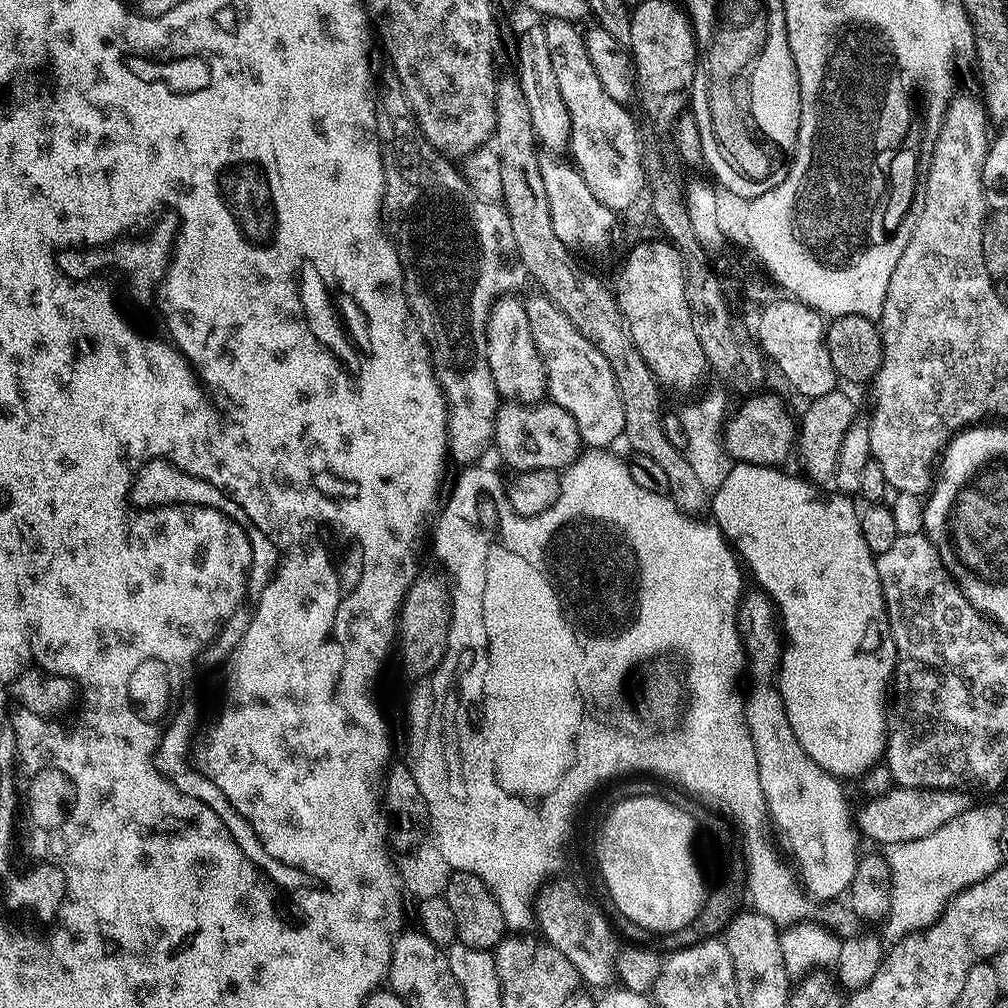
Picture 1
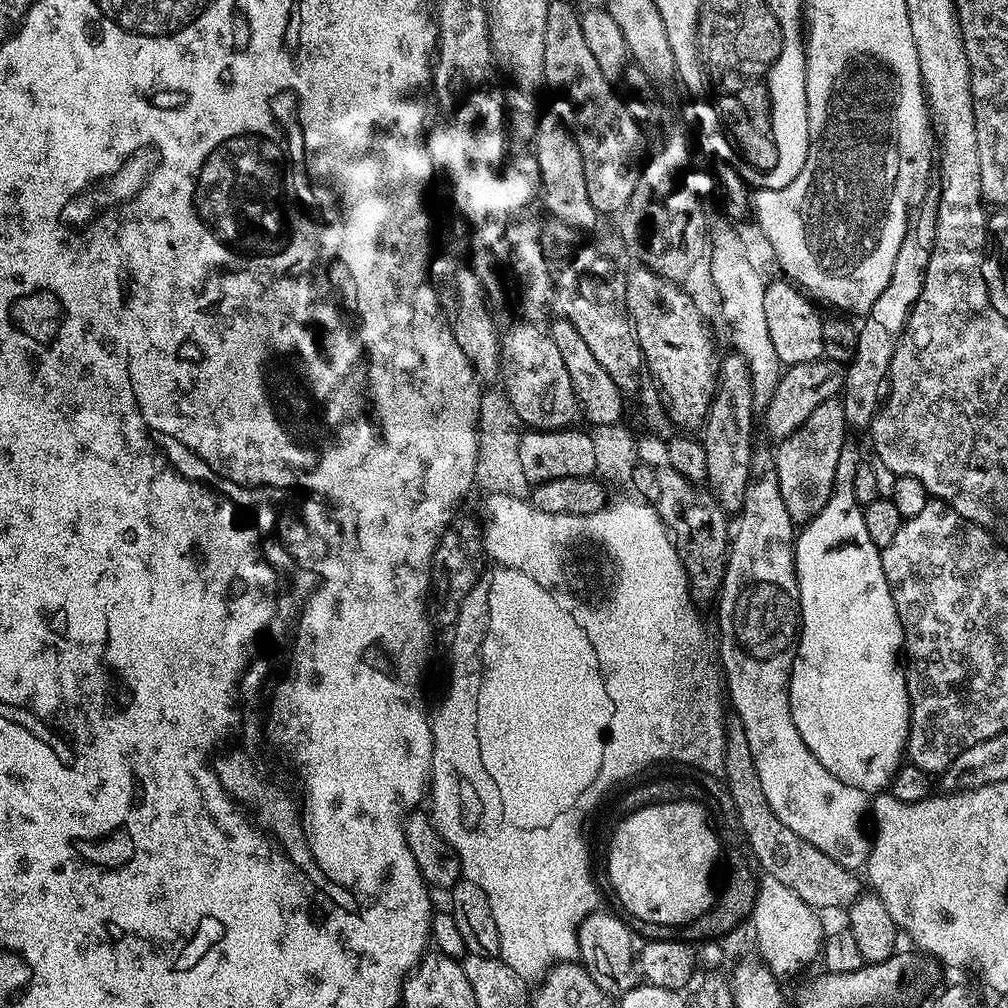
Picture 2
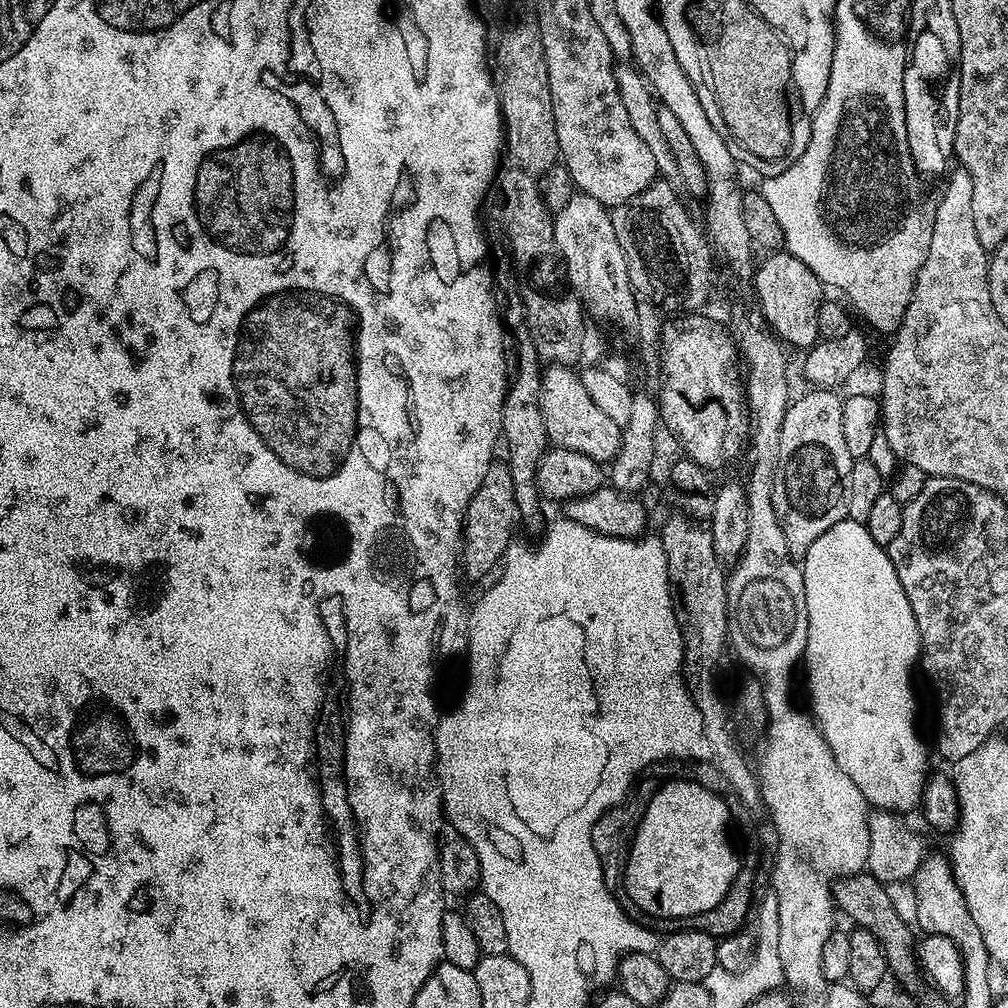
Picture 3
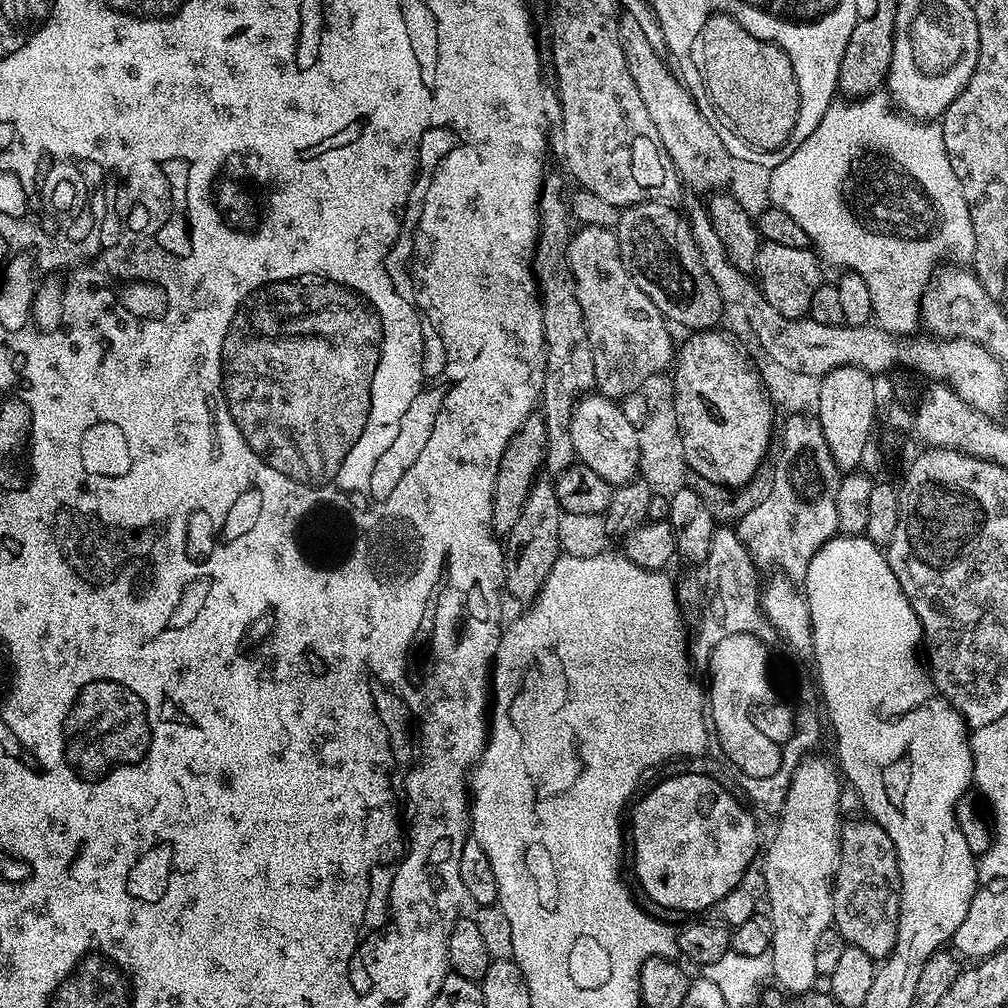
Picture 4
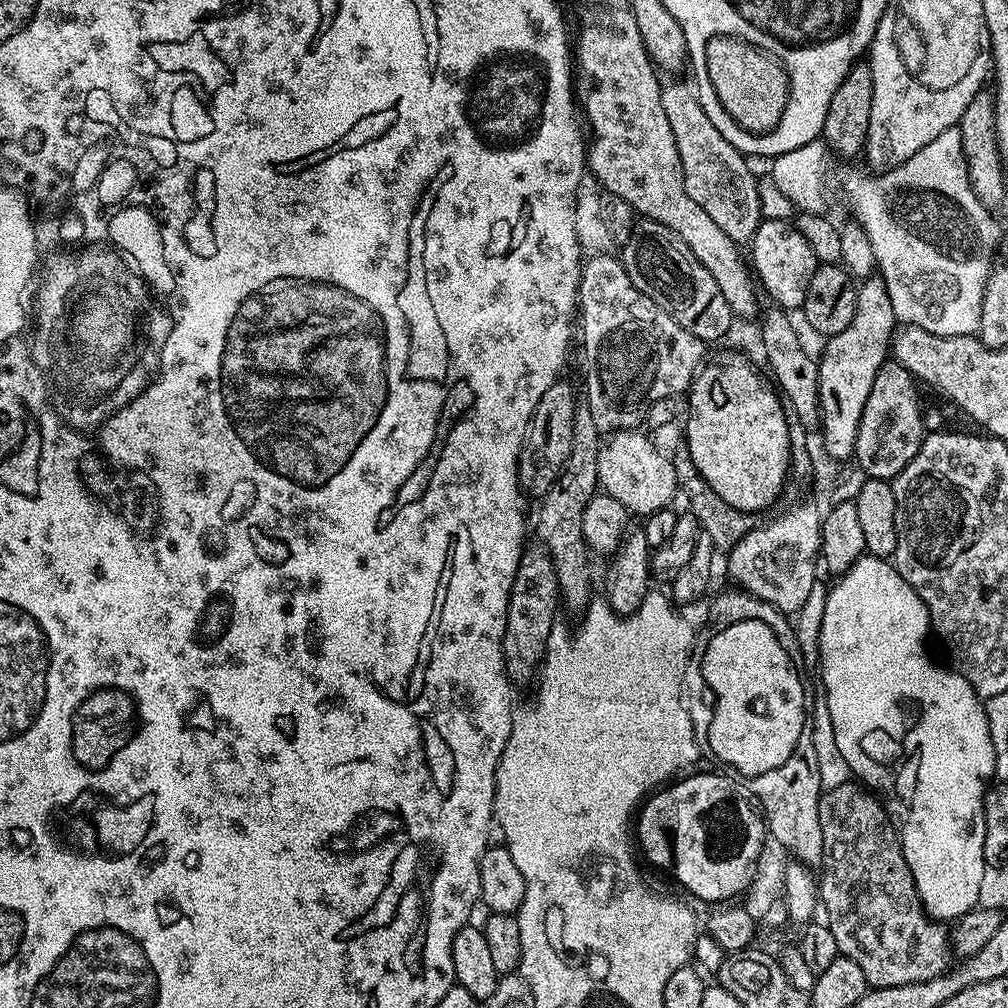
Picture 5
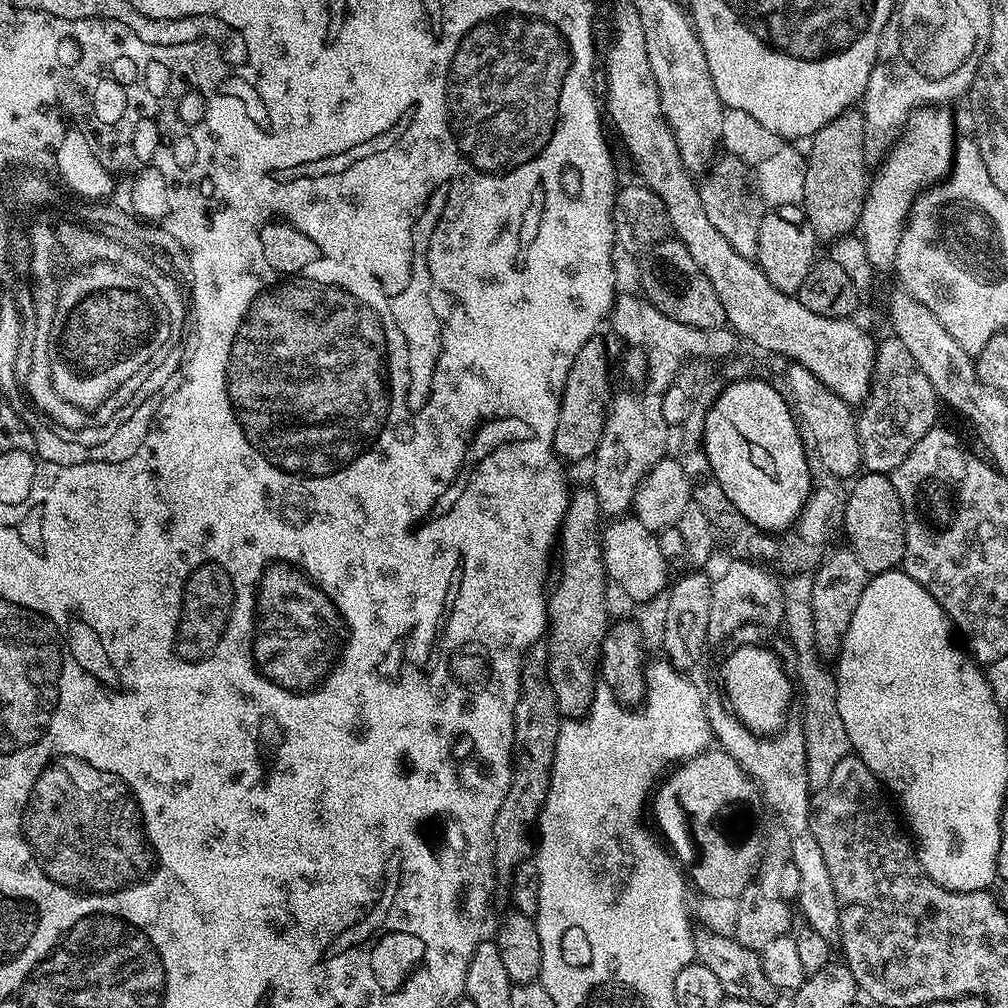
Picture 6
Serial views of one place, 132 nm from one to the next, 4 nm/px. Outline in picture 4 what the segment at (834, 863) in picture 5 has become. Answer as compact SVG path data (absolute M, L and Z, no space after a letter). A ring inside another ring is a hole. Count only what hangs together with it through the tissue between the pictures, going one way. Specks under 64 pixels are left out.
M848 818L840 829L840 861L832 882L832 923L842 934L845 945L866 950L873 958L887 958L892 954L900 921L900 871L894 842L881 824L871 818Z

